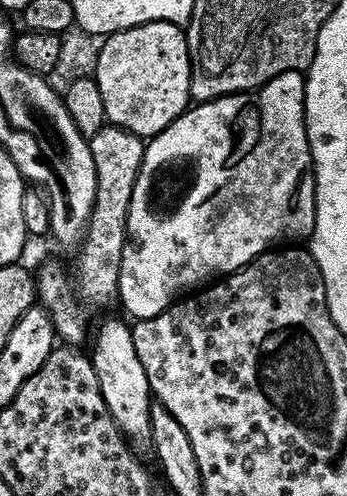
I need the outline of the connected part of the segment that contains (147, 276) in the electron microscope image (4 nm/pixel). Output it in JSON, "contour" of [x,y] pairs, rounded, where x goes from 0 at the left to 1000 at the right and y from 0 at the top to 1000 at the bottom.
{"contour":[[[818,145],[732,183],[689,185],[680,194],[628,194],[622,202],[559,208],[418,292],[412,327],[389,359],[389,383],[378,383],[378,415],[366,423],[366,472],[337,571],[343,607],[349,605],[352,617],[383,641],[429,645],[458,635],[501,605],[530,599],[539,585],[599,575],[640,556],[660,554],[663,548],[709,540],[732,520],[755,516],[813,488],[888,486],[902,472],[911,421],[914,377],[902,365],[902,313],[890,306],[879,268],[879,153],[870,147]]]}

